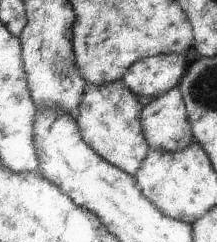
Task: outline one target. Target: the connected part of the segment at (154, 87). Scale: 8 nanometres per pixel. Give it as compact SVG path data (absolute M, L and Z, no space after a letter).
M185 55L148 57L130 66L122 80L138 98L156 98L177 87L189 65Z

